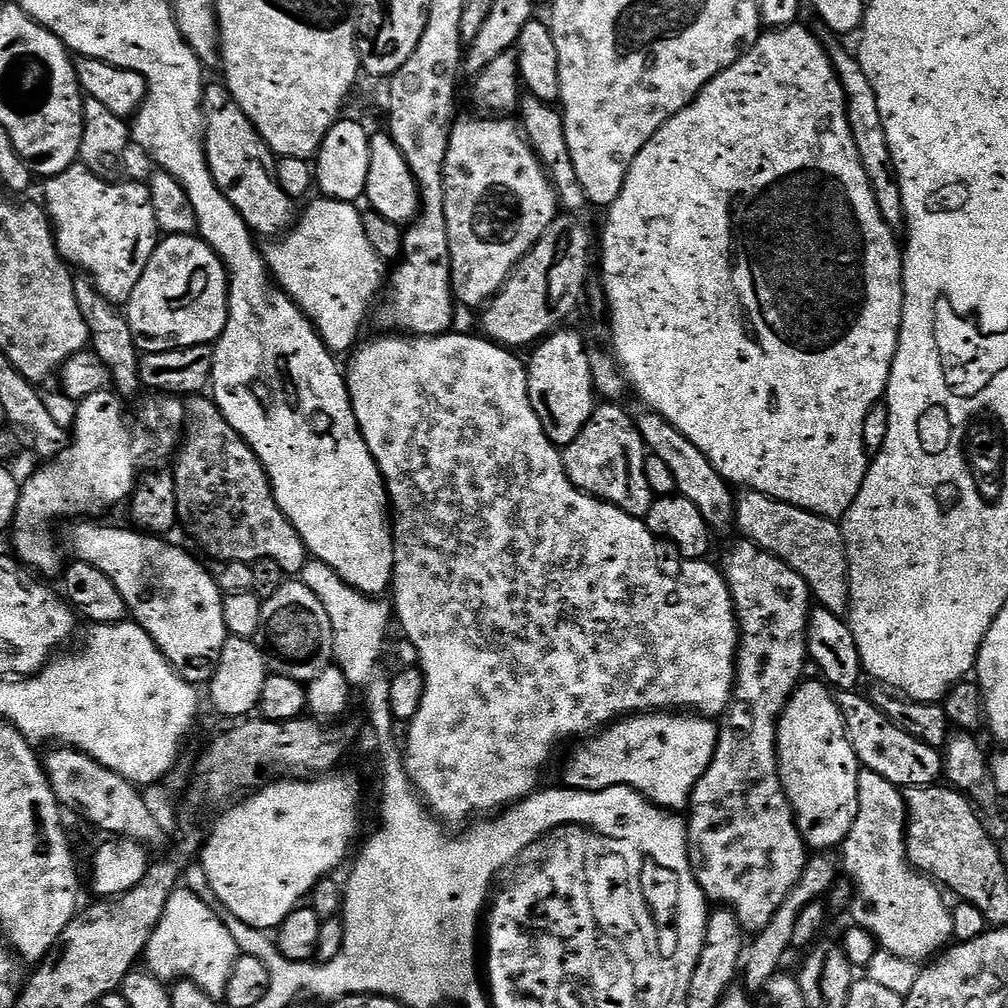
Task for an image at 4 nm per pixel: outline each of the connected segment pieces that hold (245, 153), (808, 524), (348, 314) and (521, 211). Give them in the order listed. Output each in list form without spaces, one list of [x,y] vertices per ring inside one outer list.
[[[209,83],[205,87],[203,109],[204,153],[218,190],[230,198],[230,202],[240,211],[241,218],[257,237],[279,237],[293,223],[294,200],[286,194],[286,190],[282,190],[278,182],[276,153],[260,137],[250,118],[246,118],[223,83]]]
[[[744,490],[736,496],[736,523],[737,529],[741,528],[743,539],[752,541],[753,544],[773,552],[779,560],[786,562],[808,584],[813,601],[819,607],[837,614],[848,611],[848,550],[844,542],[841,525],[835,519],[826,516],[815,516],[813,512],[804,512],[800,508],[790,506],[781,500],[770,498],[761,492]]]
[[[316,198],[301,216],[299,213],[298,219],[283,235],[273,239],[269,248],[263,249],[264,261],[268,263],[268,271],[272,273],[273,280],[303,310],[308,321],[316,327],[316,333],[320,335],[324,345],[334,354],[348,354],[357,347],[356,335],[359,334],[364,319],[367,316],[369,319],[374,301],[381,295],[386,284],[385,261],[374,254],[374,246],[370,246],[370,241],[366,238],[361,209],[356,207],[355,203]]]
[[[461,115],[452,125],[444,163],[444,205],[452,263],[452,295],[466,307],[480,310],[499,294],[500,287],[507,282],[520,259],[556,221],[558,201],[556,187],[548,177],[548,171],[535,150],[528,145],[528,137],[515,119],[471,115]]]

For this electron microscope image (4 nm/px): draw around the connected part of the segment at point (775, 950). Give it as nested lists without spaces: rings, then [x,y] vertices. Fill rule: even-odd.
[[[816,854],[809,859],[808,864],[798,878],[798,882],[792,887],[790,894],[786,894],[782,906],[778,906],[778,910],[770,918],[770,926],[766,926],[760,932],[755,933],[751,937],[750,943],[745,947],[742,957],[742,982],[744,978],[745,985],[743,984],[743,987],[749,993],[763,993],[767,989],[769,980],[781,971],[780,963],[783,962],[788,948],[791,949],[793,947],[794,922],[798,922],[798,914],[806,906],[810,906],[817,903],[821,898],[827,897],[833,884],[837,883],[837,861],[835,864],[828,856],[831,855]]]

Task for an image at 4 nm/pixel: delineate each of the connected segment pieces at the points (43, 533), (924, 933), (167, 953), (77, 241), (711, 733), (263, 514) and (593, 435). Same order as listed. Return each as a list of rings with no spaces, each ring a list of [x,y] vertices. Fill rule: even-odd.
[[[105,390],[98,394],[90,394],[90,398],[79,401],[75,405],[76,421],[70,424],[70,443],[59,456],[47,461],[32,477],[23,481],[18,498],[16,519],[10,529],[12,544],[16,547],[15,559],[25,568],[41,577],[49,578],[61,571],[60,548],[56,545],[56,536],[52,533],[52,523],[55,520],[72,518],[92,518],[95,512],[104,512],[115,506],[119,500],[127,501],[131,497],[136,481],[142,470],[151,469],[159,460],[173,455],[178,444],[178,436],[172,433],[172,424],[164,417],[160,408],[148,408],[144,412],[144,424],[148,429],[145,432],[132,432],[132,424],[124,413],[125,401],[115,391]]]
[[[861,771],[858,778],[858,818],[854,818],[854,826],[850,826],[850,834],[842,845],[842,868],[848,871],[847,879],[854,889],[850,901],[851,923],[857,928],[865,928],[885,953],[893,952],[903,960],[924,962],[935,957],[953,939],[952,913],[949,905],[944,905],[945,893],[925,873],[913,869],[908,859],[907,830],[908,808],[904,804],[903,791],[886,782],[882,774]]]
[[[177,887],[176,891],[170,894],[170,900],[166,902],[166,908],[162,910],[162,918],[158,922],[158,926],[148,943],[148,948],[143,954],[143,963],[148,963],[145,964],[147,971],[162,981],[189,980],[213,998],[223,997],[238,955],[236,936],[220,921],[221,913],[215,907],[212,909],[198,893],[191,892],[190,889],[184,887]]]
[[[77,162],[70,165],[66,170],[62,170],[62,174],[57,176],[49,176],[43,181],[44,184],[44,200],[43,207],[48,213],[48,219],[52,221],[52,230],[56,238],[56,248],[60,251],[61,256],[69,265],[77,264],[80,270],[83,270],[90,277],[92,284],[108,299],[111,304],[117,306],[127,305],[128,299],[134,294],[134,286],[138,286],[138,278],[142,278],[142,270],[146,270],[146,266],[150,262],[150,258],[154,254],[158,243],[158,229],[156,227],[156,219],[154,218],[154,206],[150,202],[150,190],[147,183],[141,184],[112,184],[111,179],[94,174],[88,169],[83,162]]]
[[[661,710],[625,716],[575,745],[572,757],[564,764],[563,783],[581,792],[625,784],[659,808],[684,810],[689,807],[694,786],[714,758],[719,736],[717,721],[699,714]]]
[[[197,394],[191,397],[187,404],[188,429],[185,430],[184,436],[182,432],[182,443],[174,456],[176,514],[179,527],[184,527],[214,559],[220,560],[219,562],[250,566],[258,558],[274,558],[274,562],[282,566],[285,577],[299,577],[310,561],[310,553],[298,530],[294,530],[286,514],[282,514],[262,462],[254,454],[252,447],[236,433],[234,426],[226,422],[215,400],[207,395]]]
[[[604,402],[592,411],[582,434],[562,452],[564,469],[578,491],[618,506],[631,516],[647,517],[653,502],[650,482],[646,482],[646,449],[635,419],[616,402]]]

